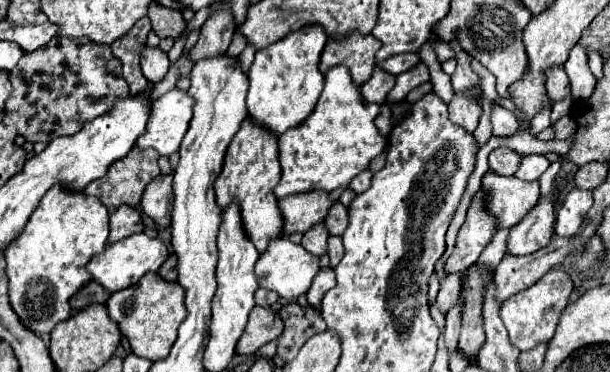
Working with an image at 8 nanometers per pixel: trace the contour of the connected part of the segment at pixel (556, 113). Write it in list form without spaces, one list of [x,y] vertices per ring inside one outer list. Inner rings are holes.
[[[567,97],[561,101],[556,101],[552,107],[552,113],[550,115],[552,124],[565,115],[568,115],[573,102],[573,98]]]

